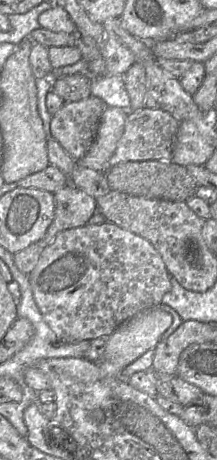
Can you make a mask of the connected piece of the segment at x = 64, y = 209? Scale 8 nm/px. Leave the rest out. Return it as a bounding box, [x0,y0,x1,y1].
[37,183,97,246]

